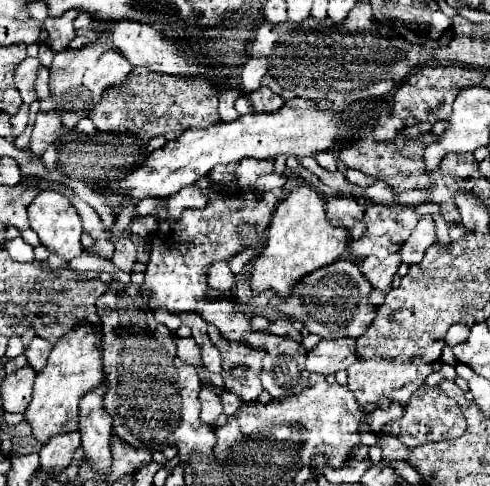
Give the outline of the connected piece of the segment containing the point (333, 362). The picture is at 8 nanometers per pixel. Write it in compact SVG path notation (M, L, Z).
M339 338L339 340L321 340L313 350L307 352L307 370L317 374L333 374L339 370L347 370L355 364L357 356L357 340Z

